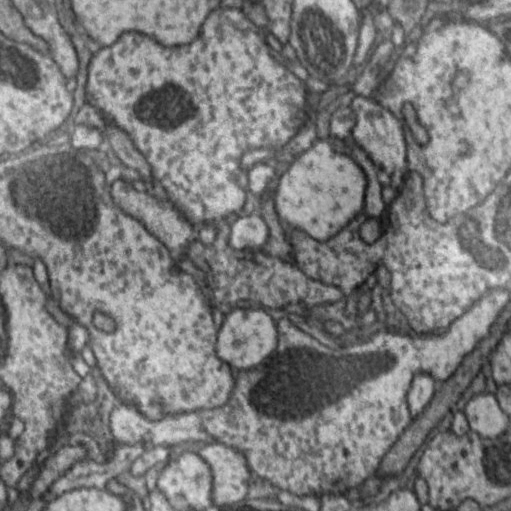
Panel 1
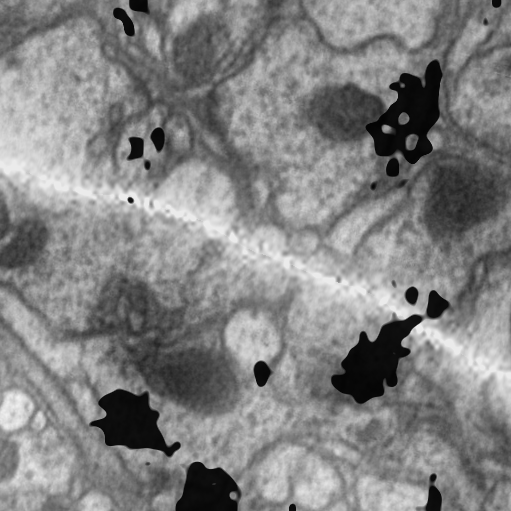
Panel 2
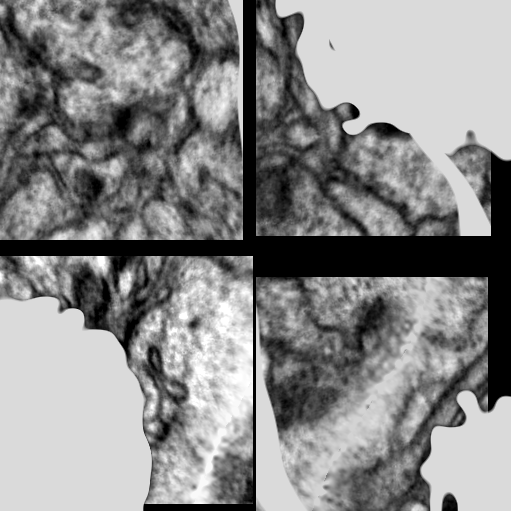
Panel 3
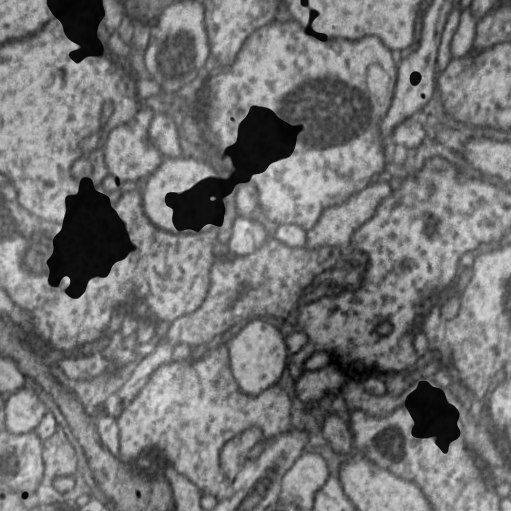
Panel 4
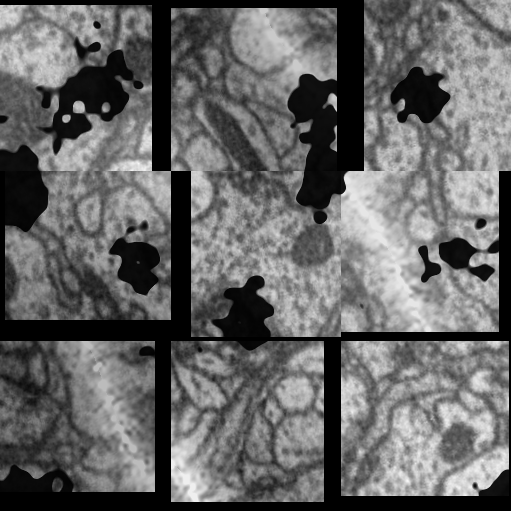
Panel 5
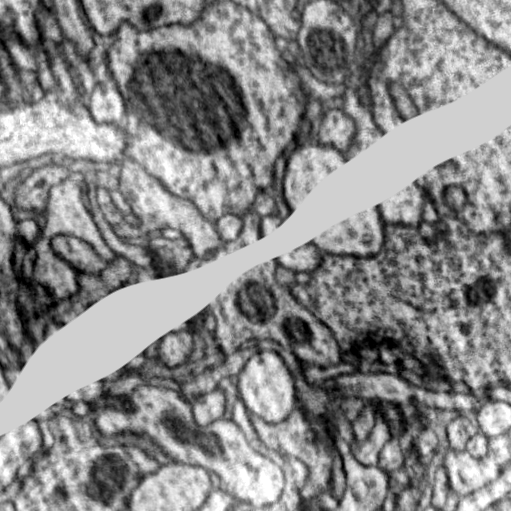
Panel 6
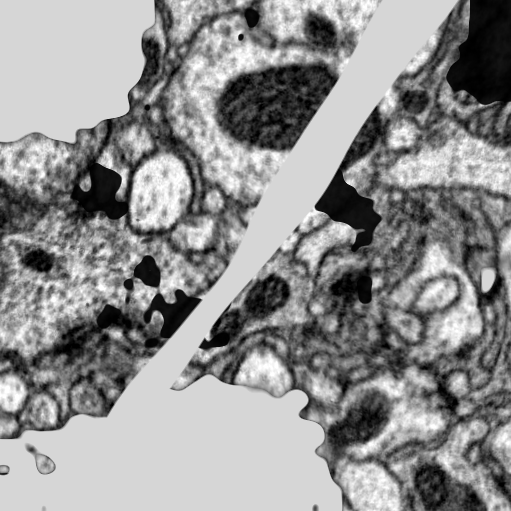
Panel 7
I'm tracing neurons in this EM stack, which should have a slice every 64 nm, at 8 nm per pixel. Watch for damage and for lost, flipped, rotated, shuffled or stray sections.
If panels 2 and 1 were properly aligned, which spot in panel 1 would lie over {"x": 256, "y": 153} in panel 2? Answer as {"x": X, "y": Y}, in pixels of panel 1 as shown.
{"x": 264, "y": 149}

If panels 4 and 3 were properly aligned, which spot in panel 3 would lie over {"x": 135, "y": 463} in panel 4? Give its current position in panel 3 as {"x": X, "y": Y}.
{"x": 371, "y": 467}

